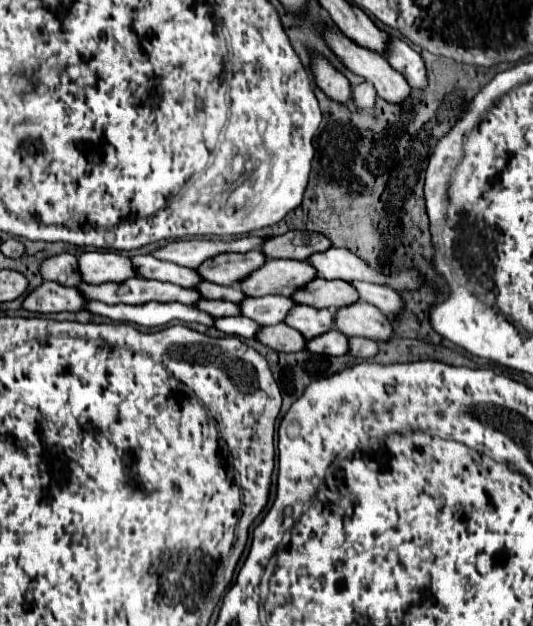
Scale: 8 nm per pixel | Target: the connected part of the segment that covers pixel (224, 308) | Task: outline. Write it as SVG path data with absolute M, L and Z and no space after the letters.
M202 299L196 305L198 309L210 313L212 317L228 317L228 315L240 315L240 305L230 303L230 301L212 301L212 299Z

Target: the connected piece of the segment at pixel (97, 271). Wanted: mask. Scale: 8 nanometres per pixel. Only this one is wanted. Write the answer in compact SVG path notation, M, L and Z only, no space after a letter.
M82 253L80 259L80 269L82 269L82 277L86 283L114 283L114 281L126 281L130 277L138 277L132 259L118 255L118 253Z

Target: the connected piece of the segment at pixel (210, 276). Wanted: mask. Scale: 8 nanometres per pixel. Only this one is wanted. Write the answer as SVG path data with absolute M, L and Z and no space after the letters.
M260 249L250 253L224 253L222 257L214 257L214 261L200 265L198 271L202 273L202 277L206 277L206 281L218 285L238 285L266 261L268 257Z

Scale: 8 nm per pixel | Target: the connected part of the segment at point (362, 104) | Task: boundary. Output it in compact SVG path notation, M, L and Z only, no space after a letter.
M364 81L364 83L354 87L354 103L352 103L352 107L368 109L368 107L374 107L374 103L376 103L376 89L374 89L372 83Z

